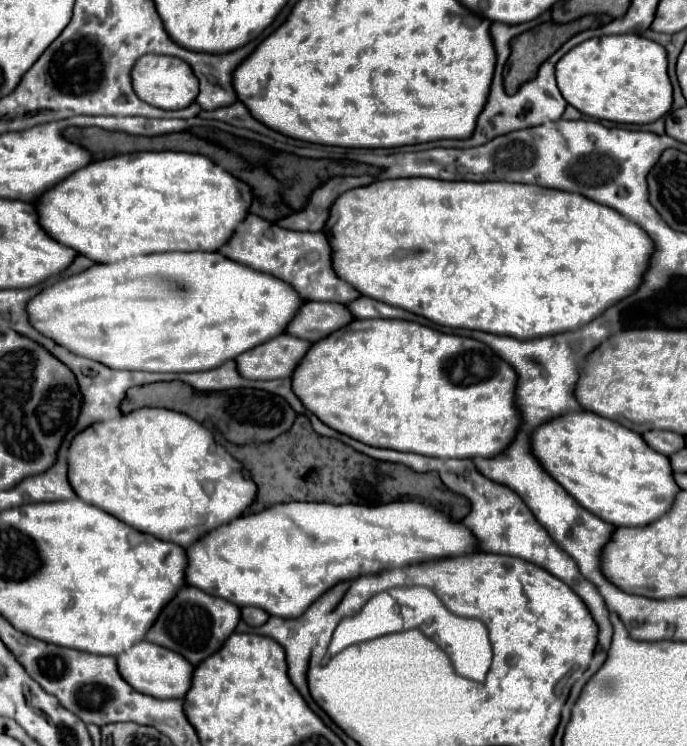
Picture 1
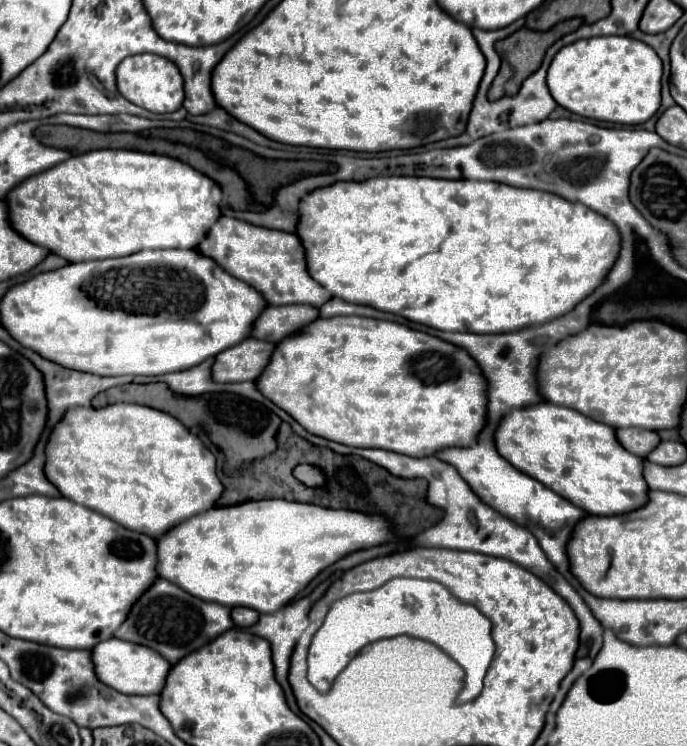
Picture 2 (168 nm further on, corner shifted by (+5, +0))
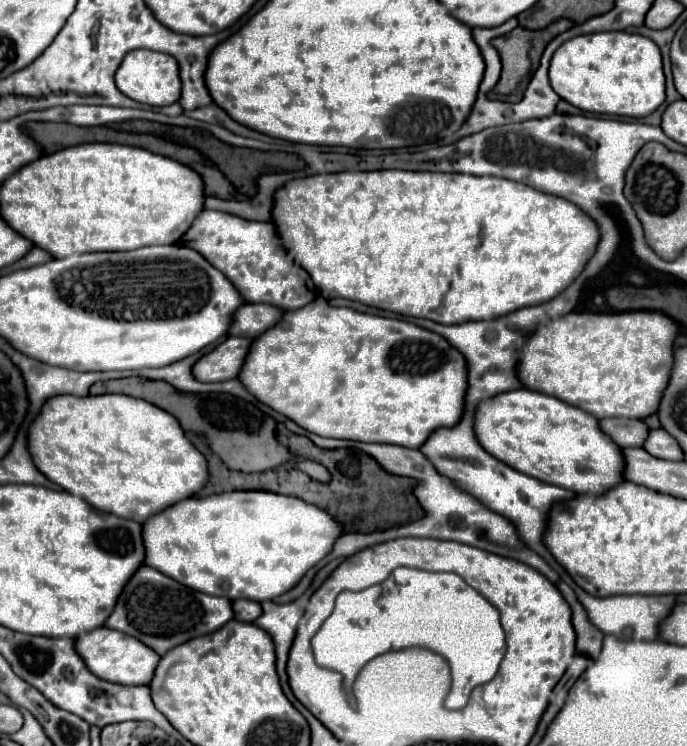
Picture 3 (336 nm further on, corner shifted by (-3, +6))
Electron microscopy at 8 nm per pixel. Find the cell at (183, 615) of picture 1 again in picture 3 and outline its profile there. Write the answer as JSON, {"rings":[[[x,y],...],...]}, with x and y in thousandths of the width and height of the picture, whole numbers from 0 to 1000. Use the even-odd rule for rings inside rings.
{"rings":[[[207,757],[180,787],[163,827],[154,832],[154,840],[192,851],[210,865],[221,867],[227,875],[242,878],[247,870],[277,857],[317,846],[335,830],[341,830],[341,819],[329,800],[311,800],[274,790],[239,768]]]}

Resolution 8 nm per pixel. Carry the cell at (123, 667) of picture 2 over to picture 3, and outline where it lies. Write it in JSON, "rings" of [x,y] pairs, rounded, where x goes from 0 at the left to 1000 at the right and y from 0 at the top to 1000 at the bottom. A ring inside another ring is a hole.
{"rings":[[[157,840],[137,843],[114,859],[114,875],[119,875],[119,883],[125,886],[128,897],[140,905],[148,908],[151,913],[160,916],[175,916],[175,918],[218,918],[218,908],[224,908],[224,899],[230,894],[230,875],[224,870],[207,865],[207,859],[195,854],[183,854],[183,849],[172,849]]]}

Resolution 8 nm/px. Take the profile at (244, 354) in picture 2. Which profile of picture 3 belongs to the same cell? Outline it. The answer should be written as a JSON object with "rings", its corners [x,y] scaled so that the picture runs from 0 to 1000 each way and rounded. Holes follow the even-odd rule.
{"rings":[[[332,452],[282,489],[282,503],[288,505],[288,511],[300,511],[300,513],[344,508],[352,497],[364,462],[367,454]]]}

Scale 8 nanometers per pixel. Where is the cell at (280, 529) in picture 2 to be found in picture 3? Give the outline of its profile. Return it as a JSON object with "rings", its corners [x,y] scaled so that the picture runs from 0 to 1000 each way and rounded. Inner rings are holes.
{"rings":[[[335,658],[291,669],[279,666],[277,672],[250,677],[250,682],[242,682],[242,688],[230,688],[230,693],[218,693],[218,698],[210,704],[210,755],[294,795],[332,800],[335,806],[346,800],[393,806],[422,792],[454,757],[472,749],[495,717],[498,704],[480,688],[454,674],[443,674],[434,666],[416,666],[390,658]]]}

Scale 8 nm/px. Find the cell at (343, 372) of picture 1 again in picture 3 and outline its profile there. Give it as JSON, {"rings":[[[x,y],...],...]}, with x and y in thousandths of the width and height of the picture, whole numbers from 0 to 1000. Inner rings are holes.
{"rings":[[[463,398],[445,412],[416,417],[402,438],[370,454],[370,468],[364,468],[346,508],[376,538],[466,586],[611,602],[635,575],[670,567],[681,524],[678,500],[681,487],[675,476],[638,446],[582,428],[480,412],[475,401]]]}

